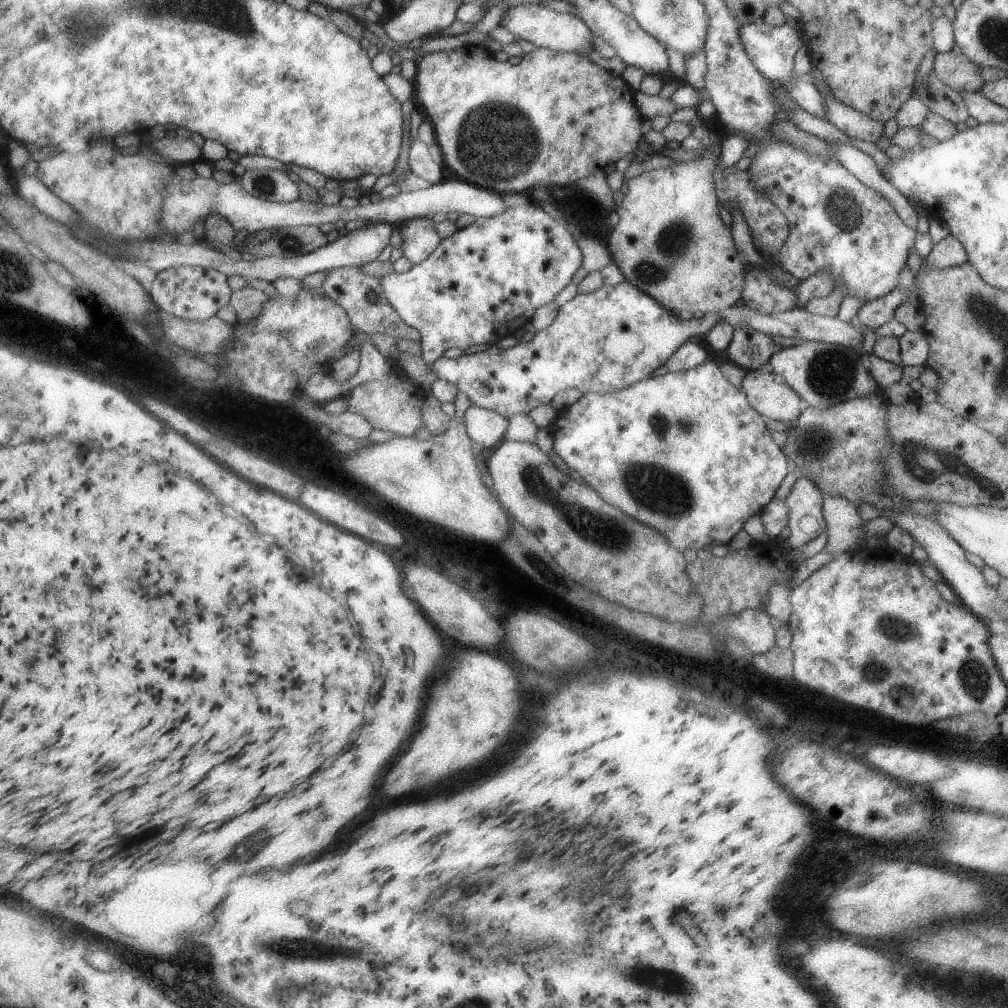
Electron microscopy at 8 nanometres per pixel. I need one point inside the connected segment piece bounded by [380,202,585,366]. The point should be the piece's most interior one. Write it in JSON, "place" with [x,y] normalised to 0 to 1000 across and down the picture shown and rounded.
{"place":[481,280]}

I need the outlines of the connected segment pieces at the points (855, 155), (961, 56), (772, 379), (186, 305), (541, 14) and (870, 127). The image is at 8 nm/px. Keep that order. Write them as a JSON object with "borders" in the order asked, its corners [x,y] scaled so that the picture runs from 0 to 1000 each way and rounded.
{"borders":[[[[825,144],[832,161],[855,183],[874,192],[891,211],[901,226],[911,226],[911,210],[902,198],[875,173],[867,158],[843,144]]],[[[948,44],[942,52],[930,53],[926,69],[925,75],[951,92],[972,90],[976,83],[971,65]]],[[[765,366],[744,368],[735,381],[746,405],[760,417],[789,418],[803,401]]],[[[198,263],[171,265],[158,270],[151,281],[150,293],[161,308],[189,318],[201,318],[217,312],[231,299],[228,274],[216,267],[205,267]]],[[[520,3],[508,7],[499,20],[499,25],[534,47],[544,47],[560,52],[581,52],[588,48],[588,36],[583,23],[573,14],[554,12],[541,3]]],[[[820,97],[822,120],[844,138],[869,142],[877,134],[877,122],[856,111]]]]}

